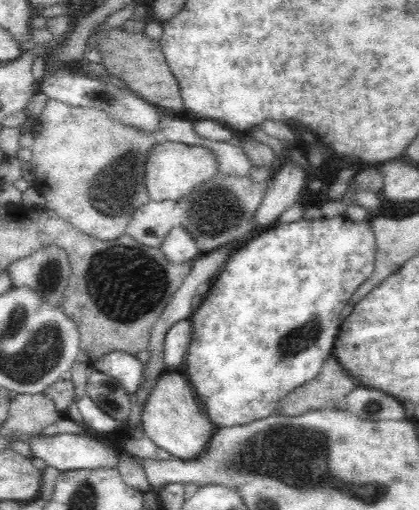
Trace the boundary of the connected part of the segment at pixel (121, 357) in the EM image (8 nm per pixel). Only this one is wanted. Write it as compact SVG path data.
M116 350L101 355L97 362L93 362L93 368L116 378L131 394L139 388L144 363L132 354Z

